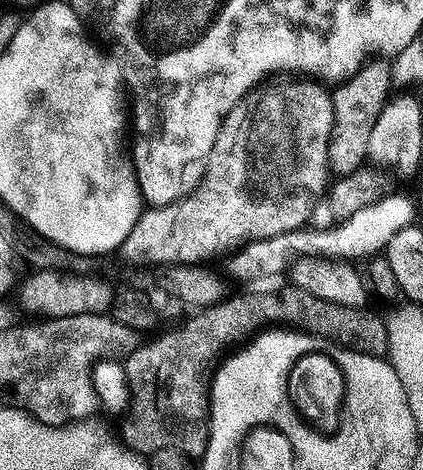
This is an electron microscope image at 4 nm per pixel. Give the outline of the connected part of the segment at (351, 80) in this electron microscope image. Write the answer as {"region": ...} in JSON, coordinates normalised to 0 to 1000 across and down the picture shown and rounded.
{"region":[[[887,121],[839,160],[806,170],[787,187],[790,283],[780,294],[780,360],[792,374],[820,372],[868,345],[870,298],[879,291],[879,272],[889,268],[889,249],[898,249],[927,200],[922,183],[934,183],[934,177],[929,140],[910,123]]]}

